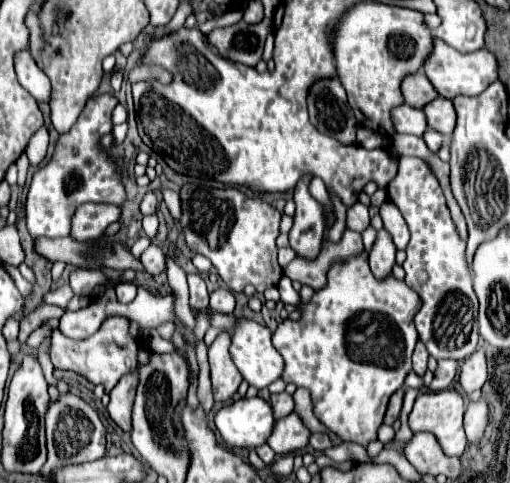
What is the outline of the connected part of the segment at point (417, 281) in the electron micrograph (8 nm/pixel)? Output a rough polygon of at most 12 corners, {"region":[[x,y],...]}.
{"region":[[434,172],[388,184],[410,228],[406,284],[430,356],[468,358],[476,294]]}

